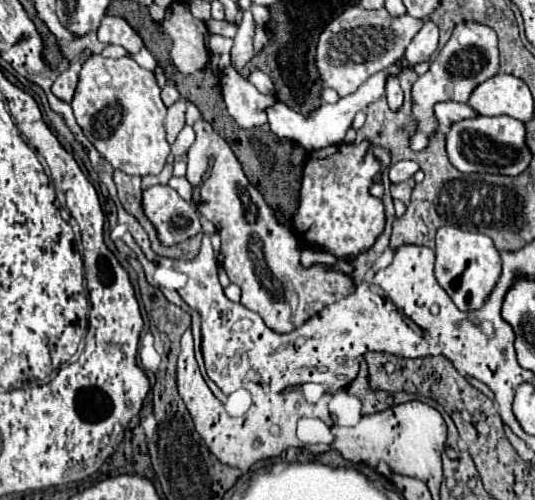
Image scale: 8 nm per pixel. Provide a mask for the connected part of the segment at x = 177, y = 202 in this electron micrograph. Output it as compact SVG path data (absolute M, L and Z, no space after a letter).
M153 185L143 191L145 217L157 229L165 247L175 247L203 233L199 213L169 185Z

